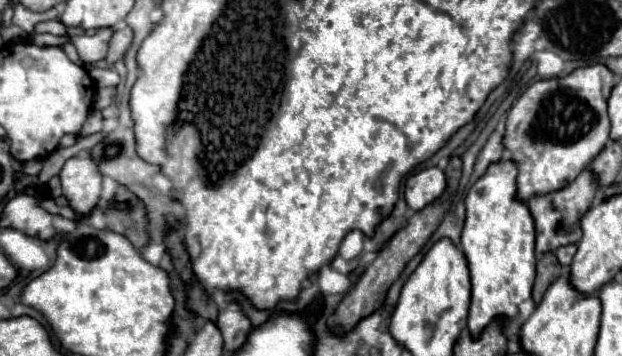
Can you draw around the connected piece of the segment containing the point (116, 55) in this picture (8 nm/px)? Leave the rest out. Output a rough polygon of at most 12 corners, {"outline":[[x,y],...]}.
{"outline":[[129,27],[113,31],[105,61],[113,65],[133,41]]}

